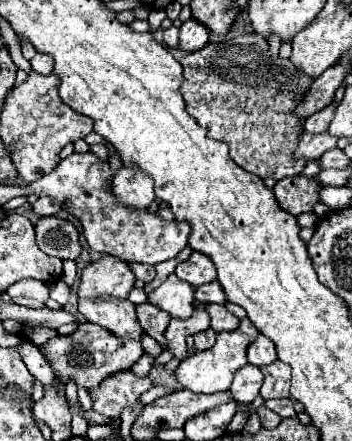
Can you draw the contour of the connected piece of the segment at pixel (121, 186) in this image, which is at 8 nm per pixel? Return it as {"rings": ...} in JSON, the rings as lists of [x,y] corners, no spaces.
{"rings":[[[136,164],[122,166],[112,178],[112,188],[118,200],[132,208],[148,208],[156,198],[150,176],[146,176],[146,172],[142,172]]]}

